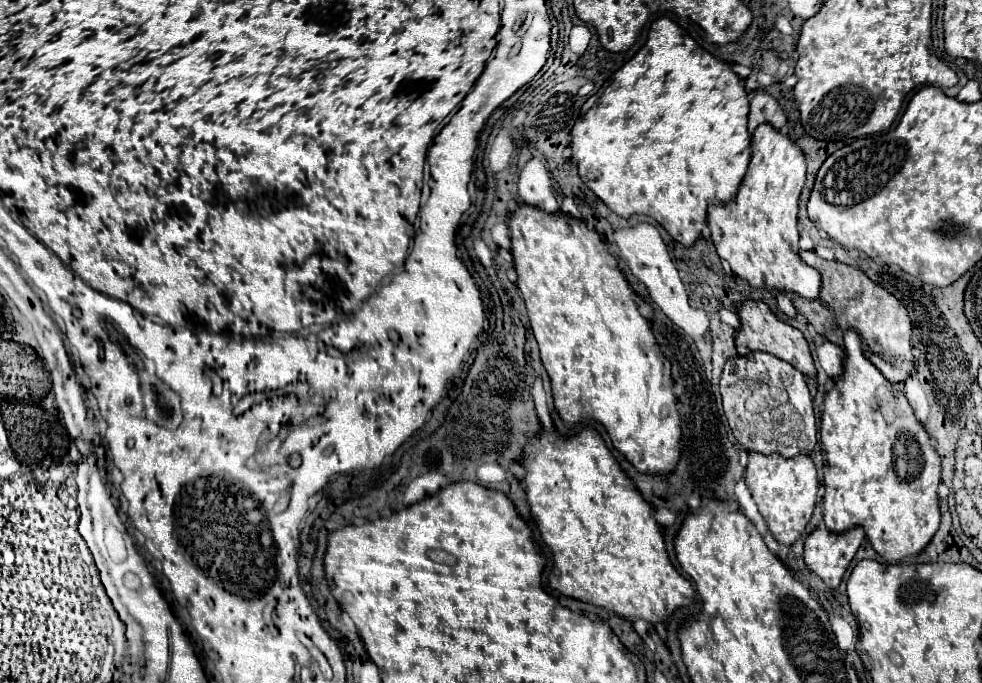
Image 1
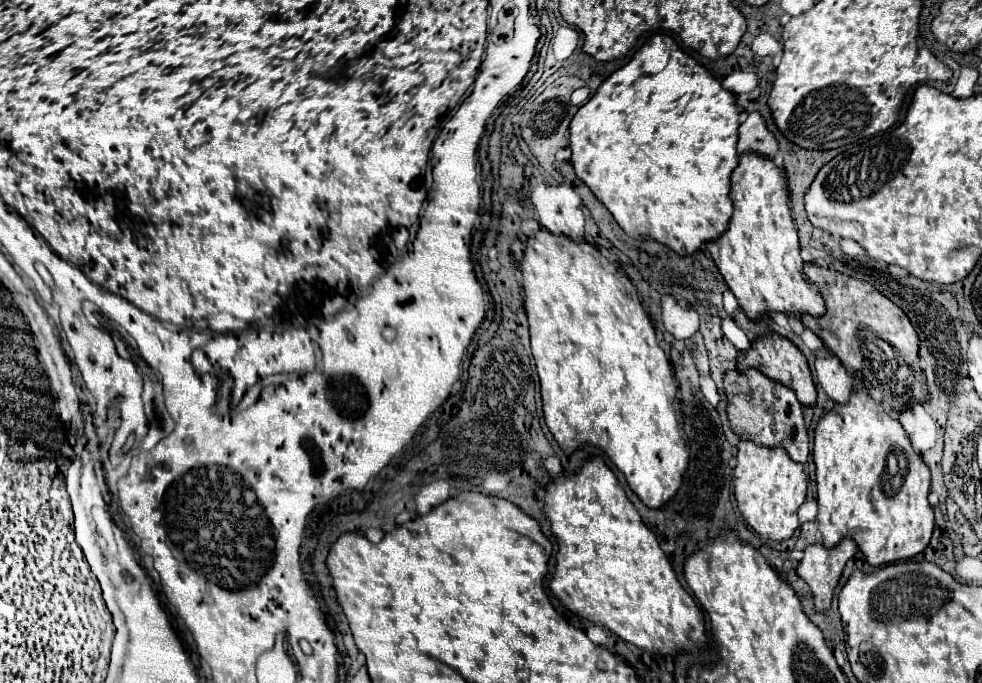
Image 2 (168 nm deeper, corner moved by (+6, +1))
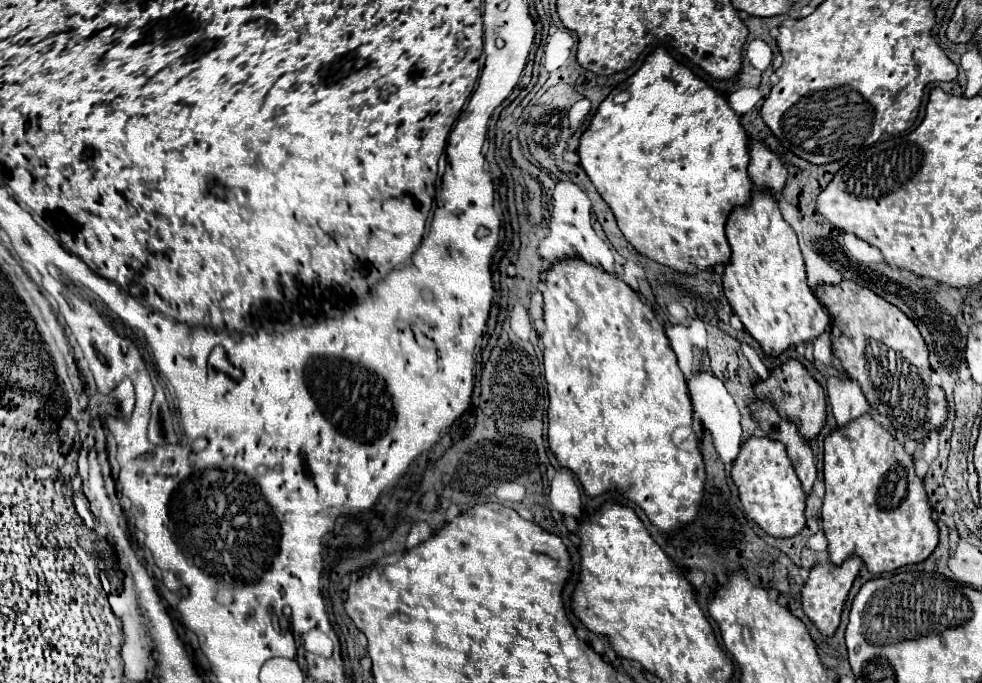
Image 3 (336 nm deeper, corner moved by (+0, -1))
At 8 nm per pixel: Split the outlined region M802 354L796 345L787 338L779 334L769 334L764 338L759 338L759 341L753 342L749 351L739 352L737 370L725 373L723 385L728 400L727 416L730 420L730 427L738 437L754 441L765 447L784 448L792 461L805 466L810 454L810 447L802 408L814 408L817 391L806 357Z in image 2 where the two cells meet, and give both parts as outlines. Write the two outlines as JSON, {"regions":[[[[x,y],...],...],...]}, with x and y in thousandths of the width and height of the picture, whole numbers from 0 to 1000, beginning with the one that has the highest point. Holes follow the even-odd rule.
{"regions":[[[[783,489],[773,499],[767,501],[765,511],[761,515],[753,515],[751,523],[751,542],[758,546],[762,540],[772,542],[777,551],[785,558],[792,559],[798,567],[805,570],[811,577],[811,584],[817,596],[828,596],[831,593],[831,567],[827,556],[826,542],[821,530],[821,523],[811,510],[804,498],[793,489]]],[[[762,540],[758,546],[748,542],[736,552],[740,587],[740,609],[743,625],[752,640],[787,656],[798,656],[807,675],[820,682],[825,665],[823,634],[811,577],[796,562],[785,558],[772,542]]]]}

